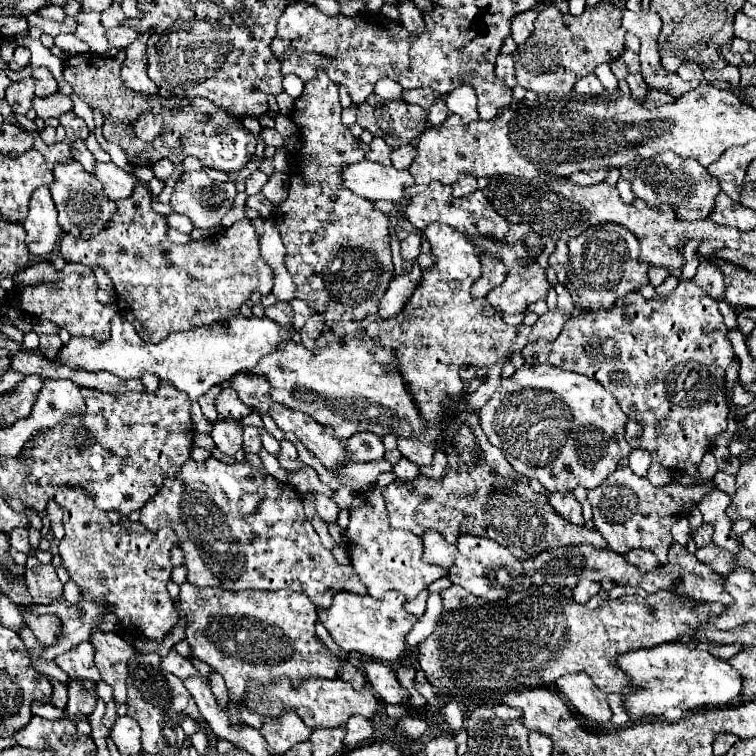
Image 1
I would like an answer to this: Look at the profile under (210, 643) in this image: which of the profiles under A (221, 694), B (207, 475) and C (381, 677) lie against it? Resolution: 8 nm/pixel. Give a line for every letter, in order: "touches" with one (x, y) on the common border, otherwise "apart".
A: touches (224, 682)
B: touches (256, 588)
C: touches (364, 676)

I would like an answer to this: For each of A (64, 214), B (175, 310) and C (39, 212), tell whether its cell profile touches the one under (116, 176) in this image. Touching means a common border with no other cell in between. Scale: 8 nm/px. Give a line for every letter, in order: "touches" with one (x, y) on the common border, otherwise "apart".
A: touches (102, 188)
B: touches (128, 196)
C: apart

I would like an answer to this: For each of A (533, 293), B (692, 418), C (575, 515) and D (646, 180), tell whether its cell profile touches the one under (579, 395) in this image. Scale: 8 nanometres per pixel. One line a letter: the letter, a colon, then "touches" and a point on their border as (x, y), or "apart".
A: apart
B: touches (601, 384)
C: touches (559, 492)
D: apart

